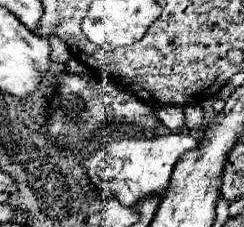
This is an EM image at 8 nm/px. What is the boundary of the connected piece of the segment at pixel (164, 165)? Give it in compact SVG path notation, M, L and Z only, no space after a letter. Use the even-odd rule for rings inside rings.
M166 134L166 136L132 136L132 138L118 138L106 144L102 150L92 154L84 166L86 174L90 176L92 184L98 190L114 194L120 204L134 206L144 198L164 196L170 184L172 170L176 162L190 150L198 148L200 142L188 134Z

